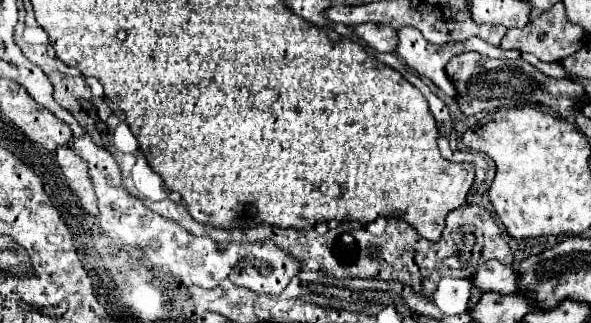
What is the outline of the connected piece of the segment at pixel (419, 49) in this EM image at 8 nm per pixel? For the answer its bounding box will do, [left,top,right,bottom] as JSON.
[394,27,550,97]

